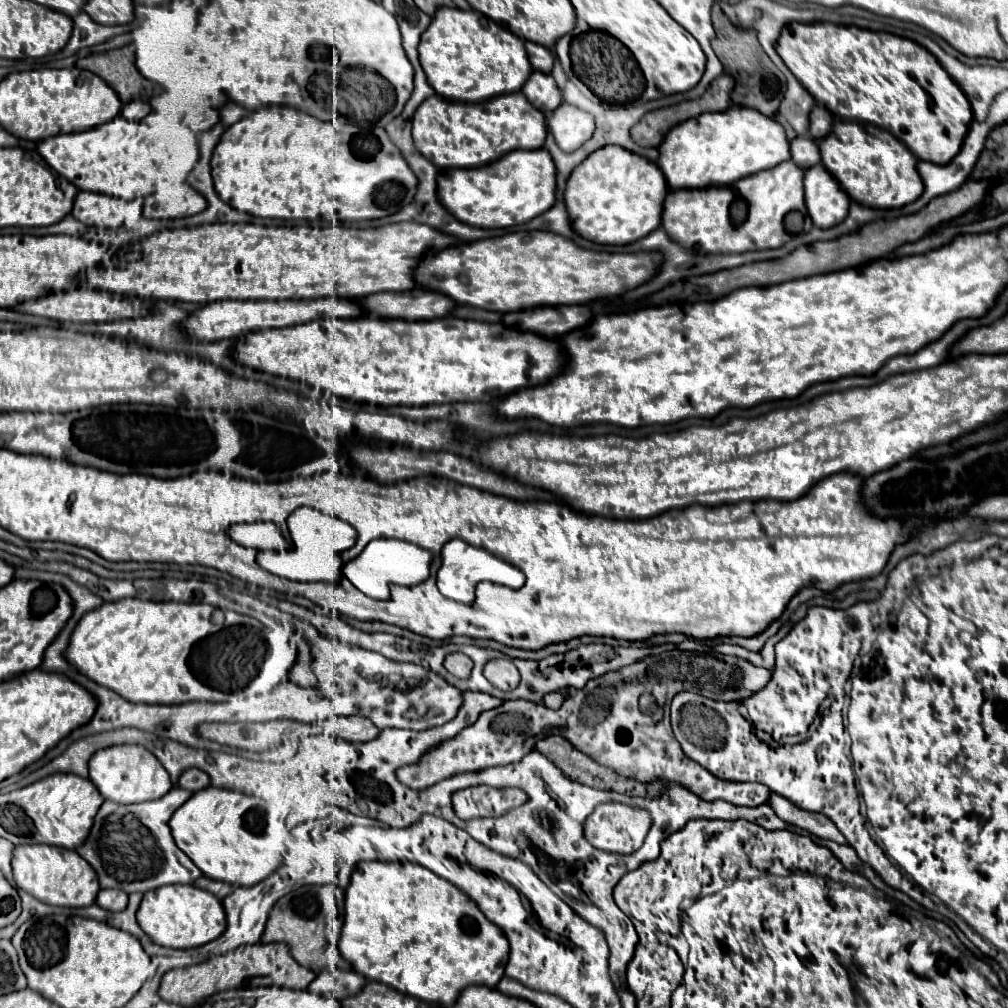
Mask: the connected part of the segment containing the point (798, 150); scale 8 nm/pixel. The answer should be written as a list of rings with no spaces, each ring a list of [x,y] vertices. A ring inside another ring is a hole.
[[[796,136],[790,142],[790,154],[796,164],[800,164],[804,170],[820,164],[820,152],[818,152],[818,140],[812,140],[812,136]]]

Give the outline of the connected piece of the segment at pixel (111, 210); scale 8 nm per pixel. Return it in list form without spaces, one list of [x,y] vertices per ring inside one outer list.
[[[78,192],[72,216],[96,228],[118,228],[126,218],[126,202],[98,192]]]

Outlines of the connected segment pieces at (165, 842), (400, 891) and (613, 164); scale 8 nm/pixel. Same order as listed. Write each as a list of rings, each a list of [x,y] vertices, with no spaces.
[[[172,788],[160,800],[140,804],[104,802],[94,818],[86,842],[76,852],[96,870],[100,888],[118,888],[126,894],[148,892],[166,884],[192,884],[202,876],[198,866],[176,846],[168,820],[192,796],[190,790]]]
[[[360,862],[346,888],[346,916],[340,940],[342,956],[356,972],[368,980],[380,980],[428,1002],[450,1006],[466,986],[482,984],[496,988],[508,964],[508,940],[504,932],[492,924],[460,888],[434,872],[412,862]]]
[[[604,146],[572,176],[564,192],[570,220],[576,232],[598,244],[630,244],[656,230],[662,222],[662,204],[668,194],[668,184],[660,168],[644,156],[622,146]]]

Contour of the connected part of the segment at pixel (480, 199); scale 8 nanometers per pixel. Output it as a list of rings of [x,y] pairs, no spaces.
[[[512,150],[508,156],[480,166],[480,168],[452,168],[440,170],[438,174],[438,196],[440,202],[464,224],[476,228],[508,228],[514,224],[524,224],[556,204],[556,166],[548,150]]]

